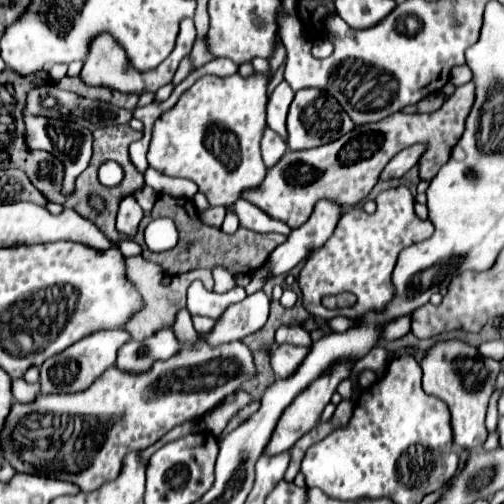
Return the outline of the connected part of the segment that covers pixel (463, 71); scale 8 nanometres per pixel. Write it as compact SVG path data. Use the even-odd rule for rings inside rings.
M465 66L465 68L455 68L455 72L451 72L451 82L455 84L455 86L461 86L461 84L467 84L469 80L471 80L471 70L469 70L469 66Z

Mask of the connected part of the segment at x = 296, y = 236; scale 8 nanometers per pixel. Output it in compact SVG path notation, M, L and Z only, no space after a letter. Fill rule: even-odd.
M327 200L319 202L315 206L315 212L311 214L311 220L307 224L295 228L287 242L277 246L269 260L267 260L267 278L279 276L279 274L289 274L299 262L303 262L315 248L321 248L327 238L333 234L341 212L337 206L329 204Z

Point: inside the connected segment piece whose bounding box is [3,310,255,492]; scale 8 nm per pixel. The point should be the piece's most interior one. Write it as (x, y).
(136, 410)

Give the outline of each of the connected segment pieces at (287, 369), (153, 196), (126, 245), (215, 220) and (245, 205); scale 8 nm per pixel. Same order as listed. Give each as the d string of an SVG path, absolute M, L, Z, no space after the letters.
M271 344L269 346L269 360L271 360L271 368L275 372L275 378L285 380L285 378L293 376L297 372L299 364L307 358L307 352L309 352L309 348L303 348L303 346Z
M143 186L135 192L131 192L131 196L137 200L137 204L143 208L143 212L151 212L155 200L157 200L157 192L151 186Z
M123 238L123 240L115 242L115 246L123 252L123 256L135 256L135 254L141 254L141 246L135 244L131 238Z
M207 208L207 210L203 210L203 212L199 214L199 218L201 218L205 224L209 224L209 226L219 228L219 226L223 224L225 214L227 214L225 208Z
M239 200L239 204L235 204L235 210L231 210L239 216L241 224L249 230L255 230L255 232L279 232L279 234L289 234L291 228L281 222L281 220L275 220L271 218L269 214L265 214L261 208L257 208L255 204L247 202L247 200Z

